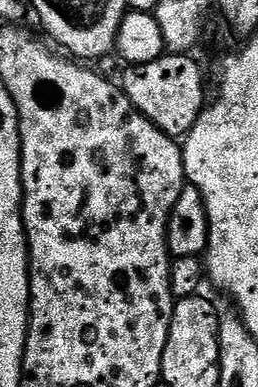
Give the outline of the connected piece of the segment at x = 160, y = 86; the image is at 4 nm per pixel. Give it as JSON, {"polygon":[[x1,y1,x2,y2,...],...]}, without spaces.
{"polygon":[[170,53,152,59,152,63,129,66,120,80,120,87,128,95,128,99,138,108,144,116,153,123,162,133,167,133,175,139,185,138,190,129,196,123,196,119,202,113,207,104,206,85,202,82,202,69,193,61,193,56,181,53]]}

